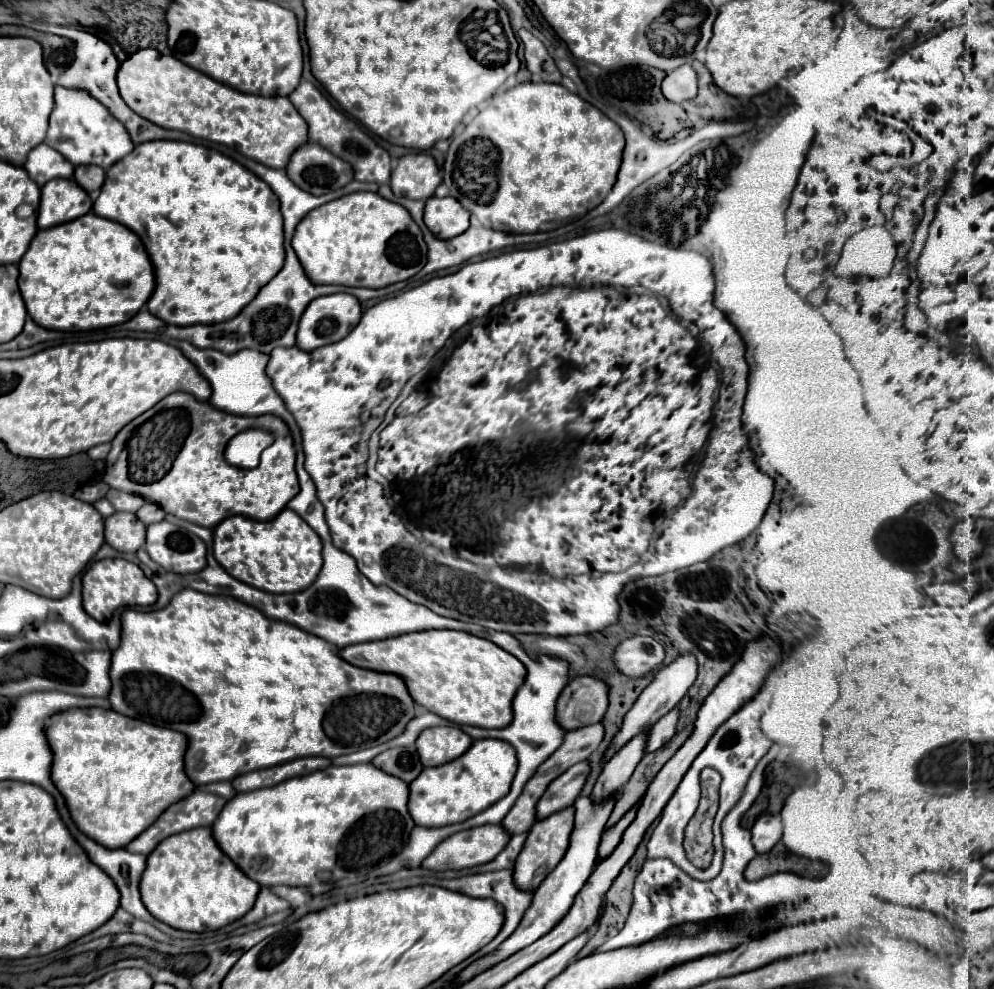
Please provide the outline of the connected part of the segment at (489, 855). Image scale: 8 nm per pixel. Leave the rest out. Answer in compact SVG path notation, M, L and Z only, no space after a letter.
M481 825L463 833L455 833L439 843L435 853L423 861L423 867L433 871L469 869L479 863L489 863L505 849L511 833L503 825Z

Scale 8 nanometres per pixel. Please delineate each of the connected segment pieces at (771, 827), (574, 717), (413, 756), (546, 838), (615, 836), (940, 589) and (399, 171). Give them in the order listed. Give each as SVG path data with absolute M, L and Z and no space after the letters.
M761 815L753 829L753 845L755 845L755 851L757 853L767 853L771 851L779 839L781 839L781 819L777 815Z
M575 677L557 701L557 719L571 731L577 727L599 723L609 707L607 683L595 677Z
M395 747L395 749L387 749L381 755L377 755L371 763L375 767L383 769L385 773L391 773L391 775L403 779L405 783L415 781L421 775L421 771L425 769L415 747Z
M567 807L563 811L557 811L545 819L539 819L531 831L529 831L529 837L525 841L525 847L523 851L519 853L517 857L517 863L515 863L515 883L521 887L521 889L537 889L539 883L553 871L553 867L563 859L567 847L569 847L569 837L573 833L573 819L575 817L575 807Z
M637 803L619 823L615 823L613 827L609 827L607 829L607 833L603 835L603 845L601 845L601 855L599 855L599 861L603 859L603 857L607 857L617 845L619 845L619 841L621 841L621 835L623 835L623 831L633 823L633 819L635 819L635 815L637 815L637 811L639 811L639 807L641 807L641 803Z
M953 581L953 583L933 583L925 587L925 595L929 595L935 603L939 605L955 605L957 601L967 601L967 589L963 589L963 583Z
M415 153L405 155L399 159L399 165L395 167L391 175L391 189L399 197L411 197L411 199L429 199L435 189L441 185L439 167L433 157Z

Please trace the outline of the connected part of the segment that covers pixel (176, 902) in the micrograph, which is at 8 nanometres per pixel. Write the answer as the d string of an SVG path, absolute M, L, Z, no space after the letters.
M191 829L167 837L147 857L147 869L141 877L141 899L149 913L159 921L183 931L215 931L229 925L255 905L261 885L249 879L221 851L211 829Z

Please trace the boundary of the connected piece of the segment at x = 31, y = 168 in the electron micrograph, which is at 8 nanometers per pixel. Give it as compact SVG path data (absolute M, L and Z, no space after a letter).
M41 143L37 145L25 163L25 169L29 173L29 177L43 187L47 181L57 179L57 177L73 177L75 165L71 161L67 161L59 151L51 149L49 145Z

